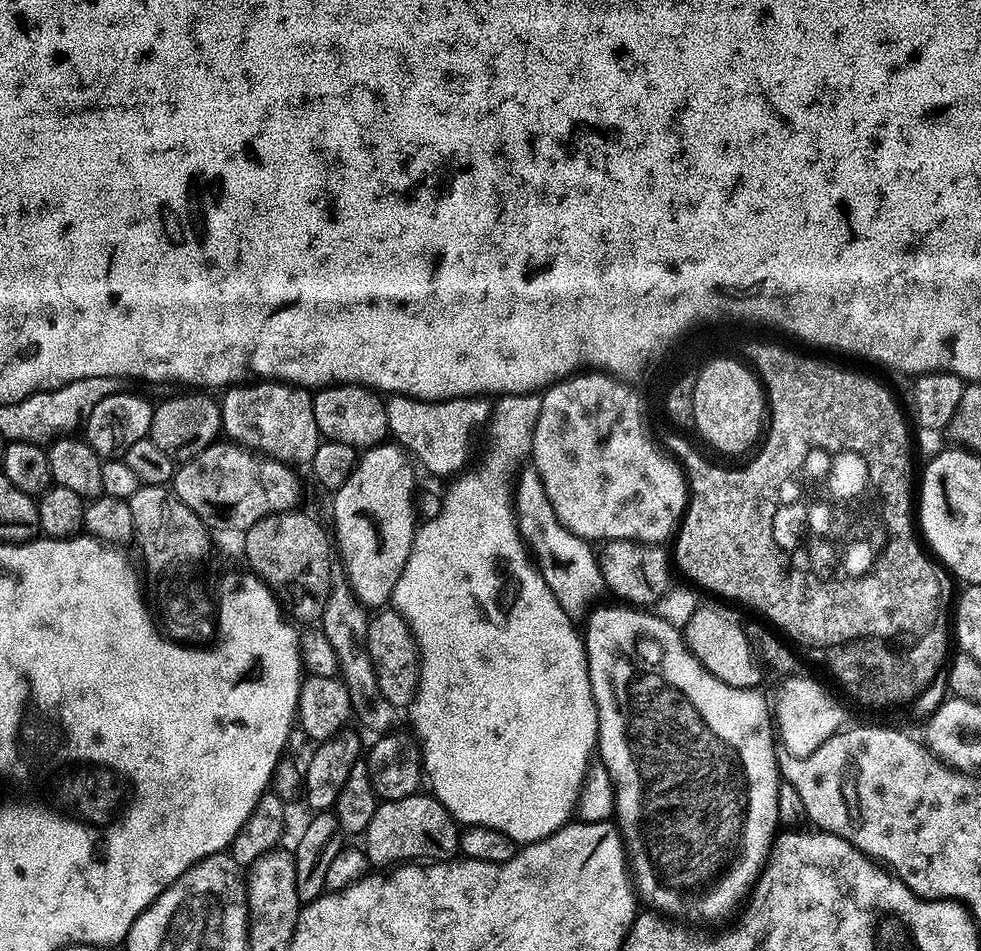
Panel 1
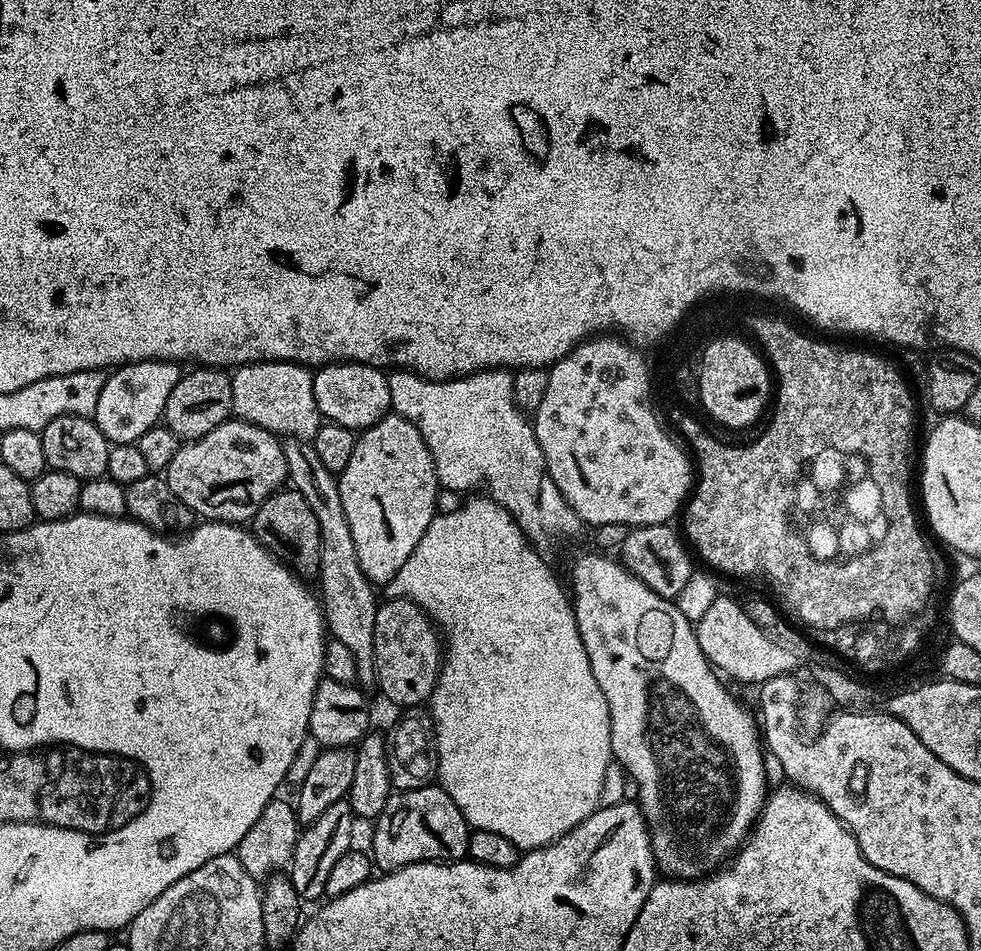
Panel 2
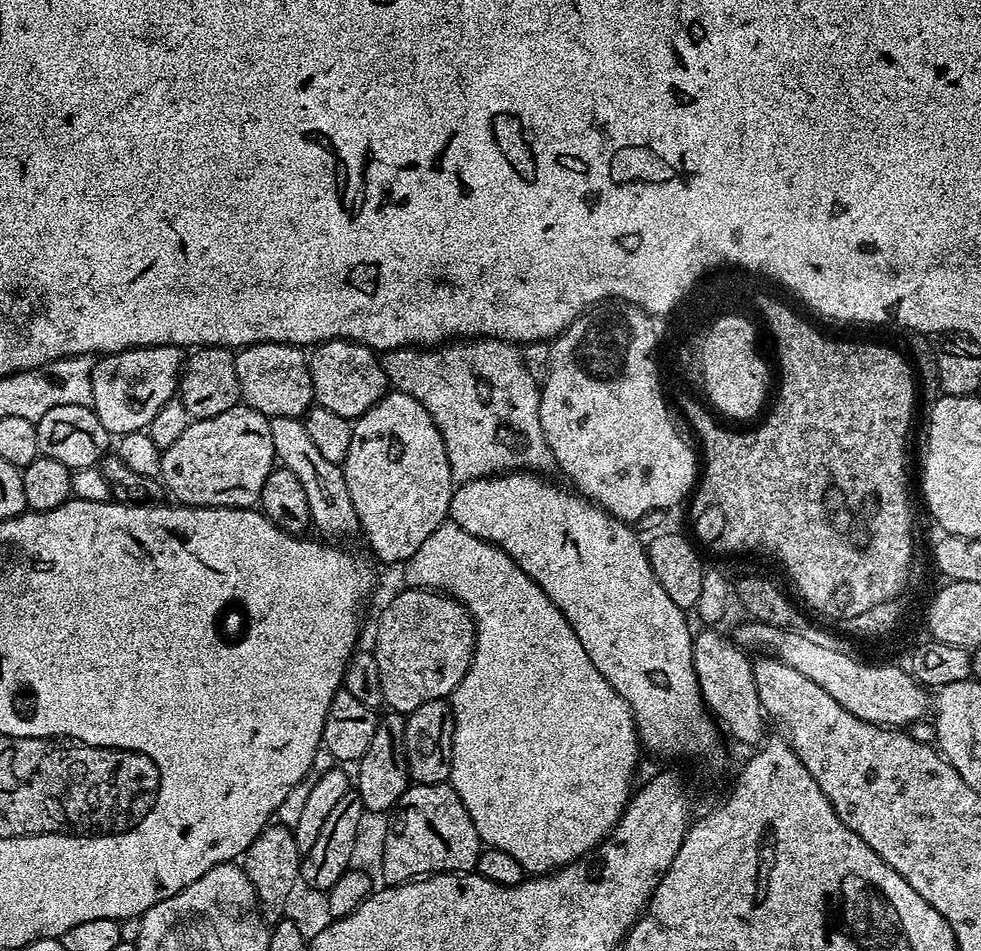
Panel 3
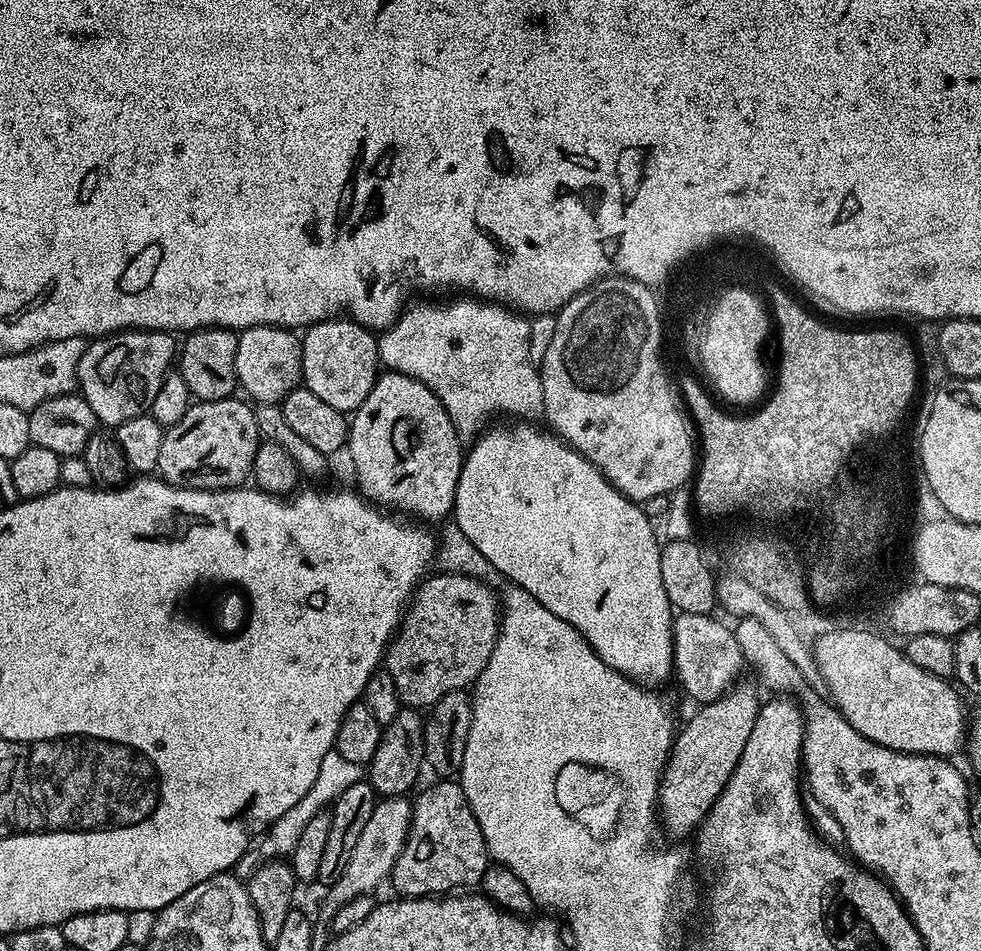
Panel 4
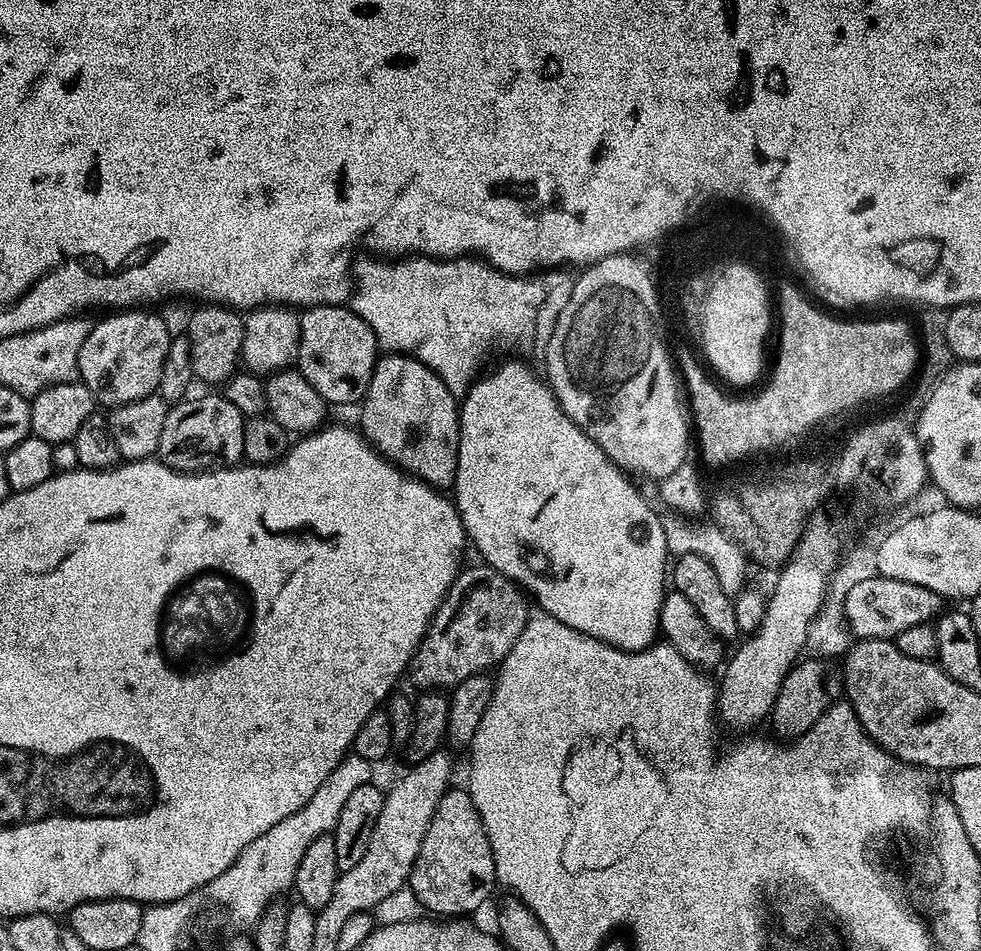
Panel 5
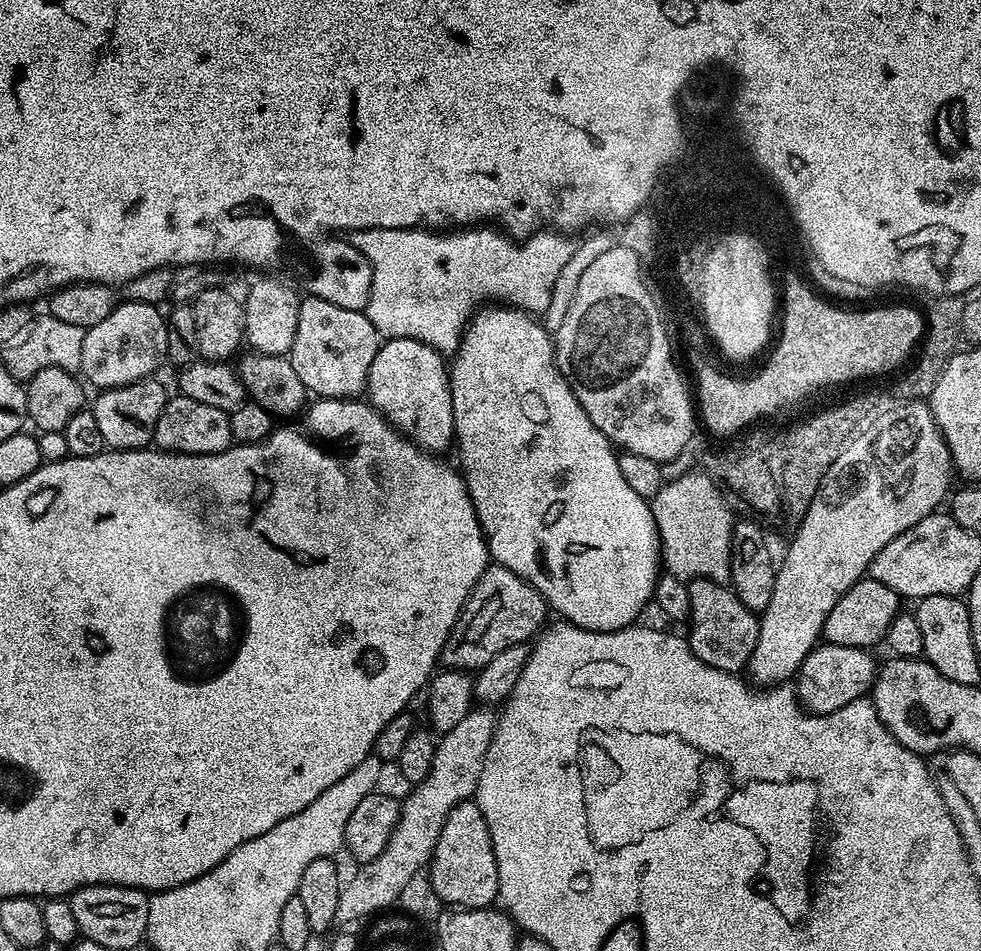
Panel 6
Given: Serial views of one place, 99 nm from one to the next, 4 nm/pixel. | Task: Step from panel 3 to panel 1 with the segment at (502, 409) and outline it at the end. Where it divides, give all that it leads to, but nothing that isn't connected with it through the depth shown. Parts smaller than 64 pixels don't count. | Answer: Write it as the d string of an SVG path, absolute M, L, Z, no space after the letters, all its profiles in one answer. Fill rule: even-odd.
M392 394L386 400L388 431L395 443L407 449L415 459L416 456L420 459L420 464L426 471L450 478L457 473L456 466L464 458L464 447L468 444L468 435L476 420L483 421L489 415L490 404L486 401L484 398L461 398L433 402ZM529 474L518 484L518 527L525 545L530 546L531 555L544 575L546 586L554 590L554 598L565 606L592 604L600 595L605 595L604 579L600 573L600 562L593 545L571 532L554 514L546 490L539 476Z

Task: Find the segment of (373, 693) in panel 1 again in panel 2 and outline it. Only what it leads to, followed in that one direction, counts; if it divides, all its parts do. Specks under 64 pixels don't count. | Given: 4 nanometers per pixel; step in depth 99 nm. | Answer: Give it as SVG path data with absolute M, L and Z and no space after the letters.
M289 439L284 444L284 457L288 467L288 480L318 518L320 531L320 571L318 596L324 609L324 623L331 639L342 642L350 650L356 666L356 679L361 685L376 683L374 662L374 618L378 607L377 589L362 574L358 566L358 554L354 551L354 538L350 538L350 522L346 522L346 510L342 510L342 494L337 477L318 458L315 443Z

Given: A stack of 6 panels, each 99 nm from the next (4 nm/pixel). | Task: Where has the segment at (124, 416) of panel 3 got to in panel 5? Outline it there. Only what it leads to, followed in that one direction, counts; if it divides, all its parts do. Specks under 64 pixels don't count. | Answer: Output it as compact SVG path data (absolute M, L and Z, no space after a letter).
M120 310L115 314L108 314L105 320L95 321L86 342L82 342L82 350L78 354L80 367L79 379L91 390L93 397L109 409L119 404L129 404L153 395L163 376L163 362L167 351L170 350L173 333L168 333L168 324L160 316L155 316L152 310Z

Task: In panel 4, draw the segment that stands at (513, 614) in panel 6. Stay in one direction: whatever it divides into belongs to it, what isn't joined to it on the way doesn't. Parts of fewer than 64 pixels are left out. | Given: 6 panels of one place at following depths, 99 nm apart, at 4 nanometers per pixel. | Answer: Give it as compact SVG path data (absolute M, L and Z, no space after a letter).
M441 571L439 575L429 575L412 593L412 598L404 609L404 619L386 649L386 670L390 678L394 678L401 705L417 710L431 709L446 694L475 685L486 662L490 662L490 654L494 654L496 639L500 637L502 608L498 603L497 593L495 596L484 585L483 579L474 576L446 571Z

